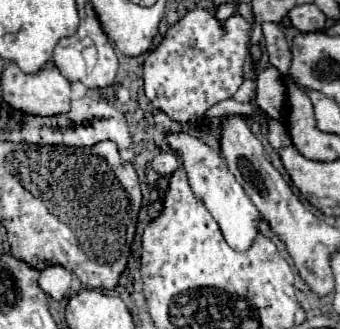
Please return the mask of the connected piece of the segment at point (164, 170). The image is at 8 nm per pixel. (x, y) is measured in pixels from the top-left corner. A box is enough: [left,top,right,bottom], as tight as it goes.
[152,152,178,176]

